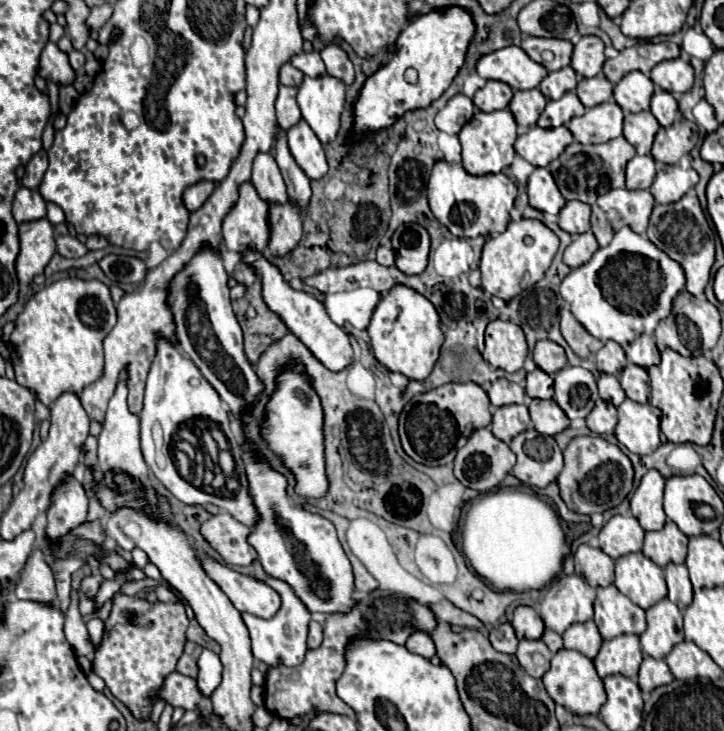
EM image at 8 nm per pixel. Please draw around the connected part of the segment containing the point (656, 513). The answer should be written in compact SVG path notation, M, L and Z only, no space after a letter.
M649 470L631 496L631 512L643 530L661 530L667 520L663 512L663 484L665 478L657 470Z

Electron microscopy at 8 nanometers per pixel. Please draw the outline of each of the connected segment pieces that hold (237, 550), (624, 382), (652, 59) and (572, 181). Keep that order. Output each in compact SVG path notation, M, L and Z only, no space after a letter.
M227 512L211 516L201 526L201 534L223 556L227 564L247 566L257 558L257 552L247 544L249 526L241 524Z
M627 364L619 376L619 382L627 394L627 398L645 404L649 400L649 374L645 368L637 368L635 364Z
M637 42L633 48L625 48L619 52L617 58L607 60L603 64L605 76L617 84L625 74L639 70L649 76L651 68L663 60L671 60L679 56L679 46L673 42Z
M621 136L621 138L609 140L605 144L569 146L569 150L565 150L547 168L549 168L549 172L553 172L553 178L557 180L557 186L561 190L561 194L565 196L565 200L581 200L581 202L593 204L595 198L607 190L625 188L625 164L633 156L635 156L635 148Z

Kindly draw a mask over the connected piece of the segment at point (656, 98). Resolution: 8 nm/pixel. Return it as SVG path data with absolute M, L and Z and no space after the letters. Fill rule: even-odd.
M655 88L655 94L651 98L651 112L661 126L671 126L677 114L677 100L671 92Z

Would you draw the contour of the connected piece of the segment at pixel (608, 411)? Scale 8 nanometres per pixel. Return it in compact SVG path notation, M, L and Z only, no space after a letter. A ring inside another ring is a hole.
M597 400L595 408L587 416L587 426L589 426L589 430L593 434L613 432L615 426L617 426L617 410L615 410L615 406L605 402L605 400Z

